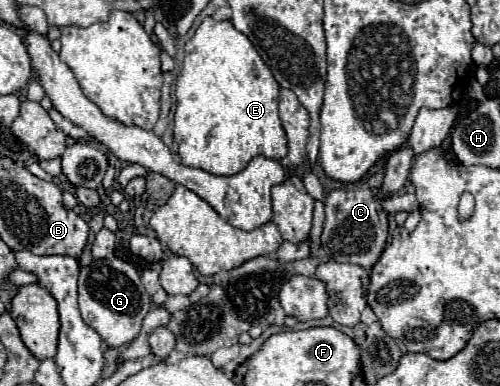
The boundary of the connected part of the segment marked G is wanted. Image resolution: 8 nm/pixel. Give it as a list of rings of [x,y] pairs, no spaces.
[[[107,257],[93,259],[89,265],[81,267],[79,311],[83,315],[83,321],[93,327],[109,347],[121,347],[131,343],[139,335],[143,317],[149,313],[149,309],[149,293],[145,291],[141,277],[131,263],[119,257]]]

